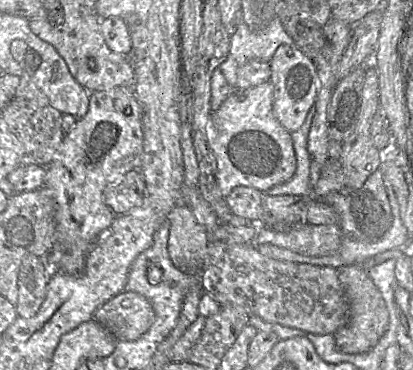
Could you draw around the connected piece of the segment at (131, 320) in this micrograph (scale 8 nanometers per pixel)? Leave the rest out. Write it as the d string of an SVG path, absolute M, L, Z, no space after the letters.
M124 290L100 306L93 320L117 341L133 341L150 328L154 317L153 307L144 296Z

